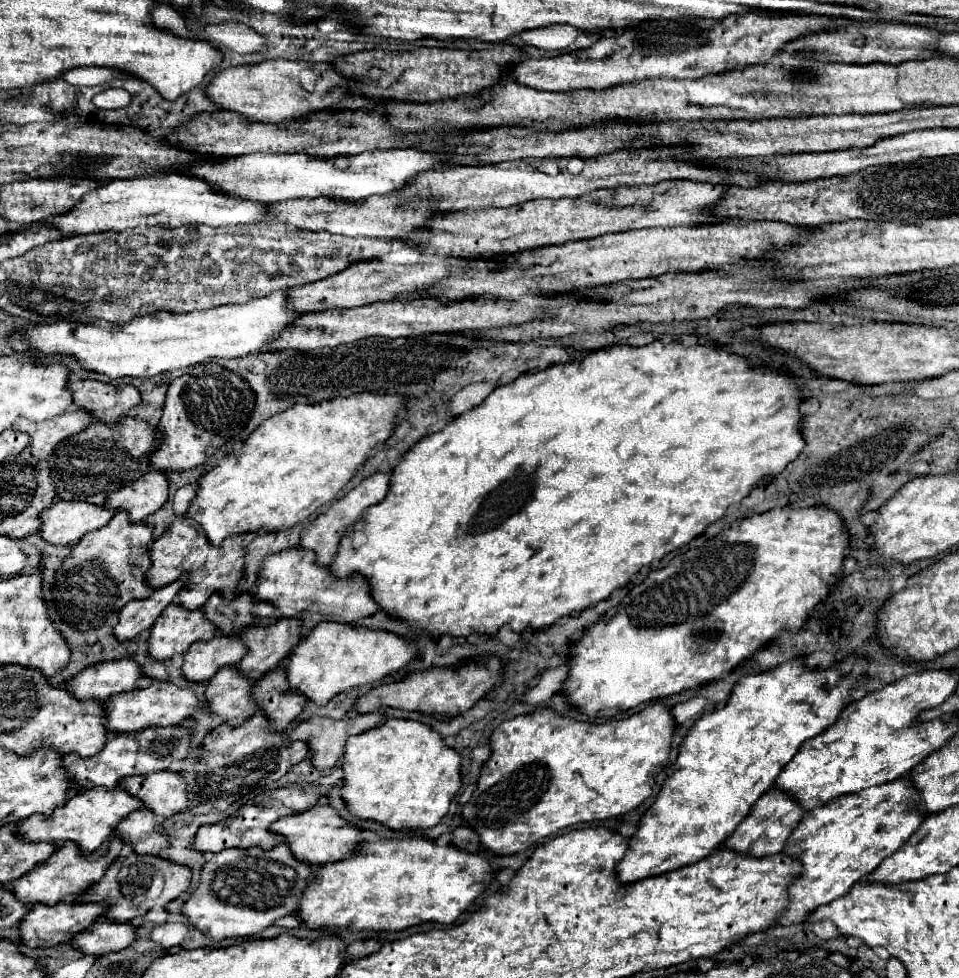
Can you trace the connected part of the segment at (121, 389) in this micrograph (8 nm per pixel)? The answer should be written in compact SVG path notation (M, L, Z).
M81 379L71 383L71 391L79 407L91 411L101 421L107 421L107 425L119 425L127 411L141 403L141 393L133 385Z

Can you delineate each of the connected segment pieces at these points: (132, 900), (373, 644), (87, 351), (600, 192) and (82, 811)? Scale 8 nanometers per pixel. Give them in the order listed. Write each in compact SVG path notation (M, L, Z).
M121 855L115 859L115 863L107 869L105 877L93 885L79 901L91 903L91 901L109 901L107 919L111 921L131 921L135 917L143 917L151 907L161 905L165 907L169 901L177 899L191 887L191 867L157 857L157 855Z
M323 621L291 651L287 659L287 675L291 689L303 691L303 695L317 705L325 705L337 693L347 691L349 687L379 681L385 675L399 671L415 657L415 641L409 641L397 633Z
M279 289L269 297L253 299L249 303L231 303L191 313L161 311L125 325L109 321L37 325L13 335L11 347L21 353L31 347L45 355L71 355L79 359L85 369L105 373L111 379L155 377L171 369L201 363L209 357L245 357L261 353L267 345L277 341L285 329L293 327L299 317L299 311L289 303L289 289Z
M687 179L659 181L655 185L621 185L609 189L595 189L577 199L535 199L515 207L501 209L467 209L441 213L429 221L429 233L415 233L409 239L423 245L425 251L435 255L459 253L519 253L525 249L561 245L567 241L593 239L605 233L619 233L645 227L673 227L673 225L711 225L719 223L717 215L707 211L715 209L725 197L725 185L711 185Z
M91 787L75 797L71 797L61 809L55 809L55 813L47 815L35 815L19 825L19 835L25 837L25 841L49 841L49 843L63 843L63 841L75 841L83 853L91 853L99 849L117 829L117 825L133 811L141 809L143 803L137 797L131 797L131 793L125 793L123 787L115 787L111 791L103 787Z

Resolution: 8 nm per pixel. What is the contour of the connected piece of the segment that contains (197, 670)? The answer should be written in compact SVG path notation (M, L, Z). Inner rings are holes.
M217 633L211 641L197 641L185 653L183 675L189 681L209 681L217 669L237 665L247 653L247 645L237 635Z

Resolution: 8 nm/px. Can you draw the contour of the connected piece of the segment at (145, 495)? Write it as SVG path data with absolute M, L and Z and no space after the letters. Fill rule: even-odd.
M151 469L135 483L111 493L105 505L129 511L131 521L143 521L165 505L169 497L169 479L165 471Z

